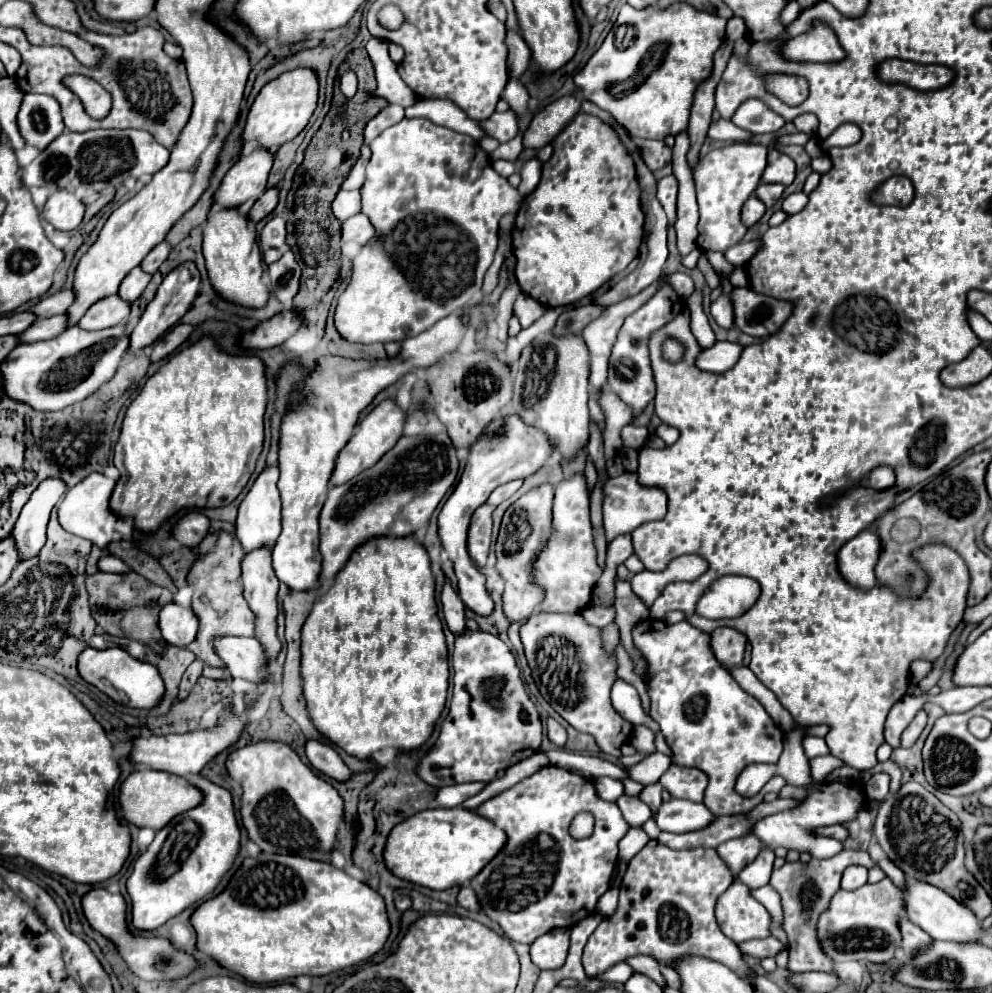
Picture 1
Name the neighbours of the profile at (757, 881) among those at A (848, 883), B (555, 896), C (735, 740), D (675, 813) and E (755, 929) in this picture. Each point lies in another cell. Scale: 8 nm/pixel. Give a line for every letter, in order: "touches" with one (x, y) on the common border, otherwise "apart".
A: apart
B: apart
C: apart
D: apart
E: touches (743, 884)

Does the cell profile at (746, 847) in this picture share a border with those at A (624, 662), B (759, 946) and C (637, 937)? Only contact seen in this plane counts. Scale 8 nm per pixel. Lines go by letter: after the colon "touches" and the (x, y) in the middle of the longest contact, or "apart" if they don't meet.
A: apart
B: apart
C: touches (724, 861)

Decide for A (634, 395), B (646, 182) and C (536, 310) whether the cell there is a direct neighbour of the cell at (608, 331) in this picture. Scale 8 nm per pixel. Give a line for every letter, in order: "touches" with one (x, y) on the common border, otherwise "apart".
A: touches (619, 331)
B: touches (632, 296)
C: apart

